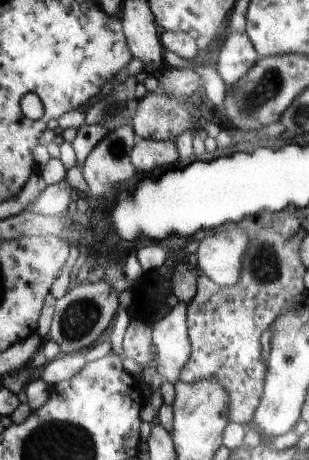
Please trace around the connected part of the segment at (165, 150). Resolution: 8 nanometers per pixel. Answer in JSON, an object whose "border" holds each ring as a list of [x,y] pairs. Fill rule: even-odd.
{"border":[[[136,136],[136,146],[132,152],[132,162],[136,170],[150,172],[164,164],[176,164],[178,158],[180,156],[176,142],[158,142],[158,140],[146,140]]]}

